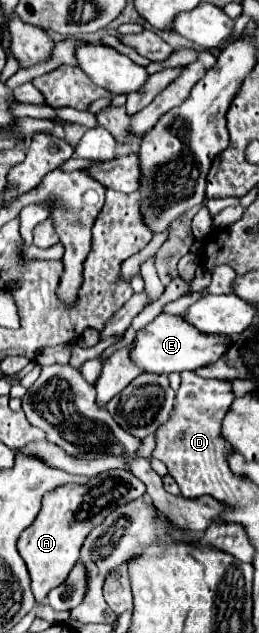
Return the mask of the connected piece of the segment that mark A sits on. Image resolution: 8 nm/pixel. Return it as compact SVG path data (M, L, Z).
M110 470L90 478L90 482L86 484L62 484L52 492L44 494L40 514L18 538L18 552L28 566L32 578L32 592L38 604L44 602L46 594L52 588L66 580L68 572L78 562L84 536L88 536L88 532L96 528L96 524L102 524L104 516L108 516L108 512L112 512L116 504L124 504L124 492L142 486L142 482L138 480L134 486L132 478L136 476L128 470Z

